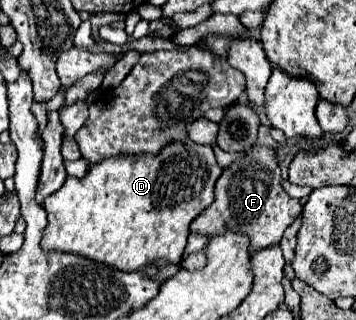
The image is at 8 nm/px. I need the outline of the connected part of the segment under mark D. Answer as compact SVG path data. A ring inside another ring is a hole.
M177 141L167 145L159 155L121 155L109 157L89 169L83 179L67 177L65 185L43 201L49 213L49 229L43 237L43 249L47 253L77 253L101 265L117 271L147 271L147 277L157 277L159 259L179 265L191 221L201 215L209 203L213 203L213 187L223 169L215 161L215 153L209 145L195 145L193 141Z

